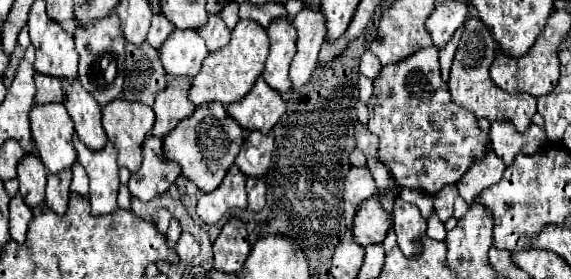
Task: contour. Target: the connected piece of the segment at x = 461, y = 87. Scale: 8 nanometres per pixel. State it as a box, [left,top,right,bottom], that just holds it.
[448,17,536,131]

